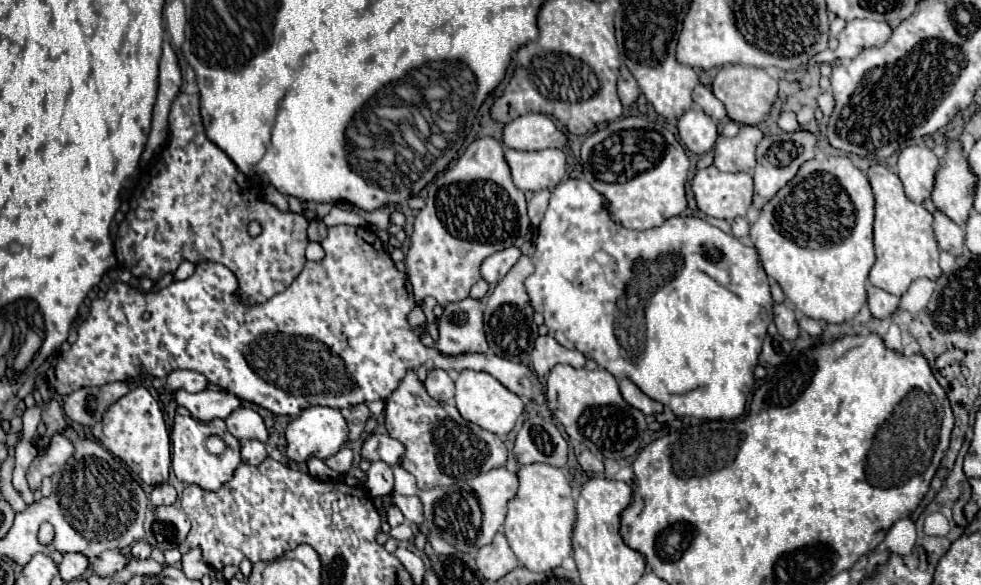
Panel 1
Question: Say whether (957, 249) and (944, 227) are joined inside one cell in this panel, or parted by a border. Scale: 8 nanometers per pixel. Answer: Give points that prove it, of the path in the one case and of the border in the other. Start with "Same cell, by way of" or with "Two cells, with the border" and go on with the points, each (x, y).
Same cell, by way of (952, 238)

